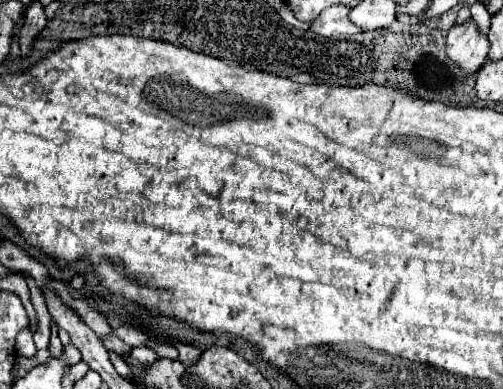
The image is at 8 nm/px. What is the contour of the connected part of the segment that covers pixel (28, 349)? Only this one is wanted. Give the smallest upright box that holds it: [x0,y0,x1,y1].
[16,328,38,358]

